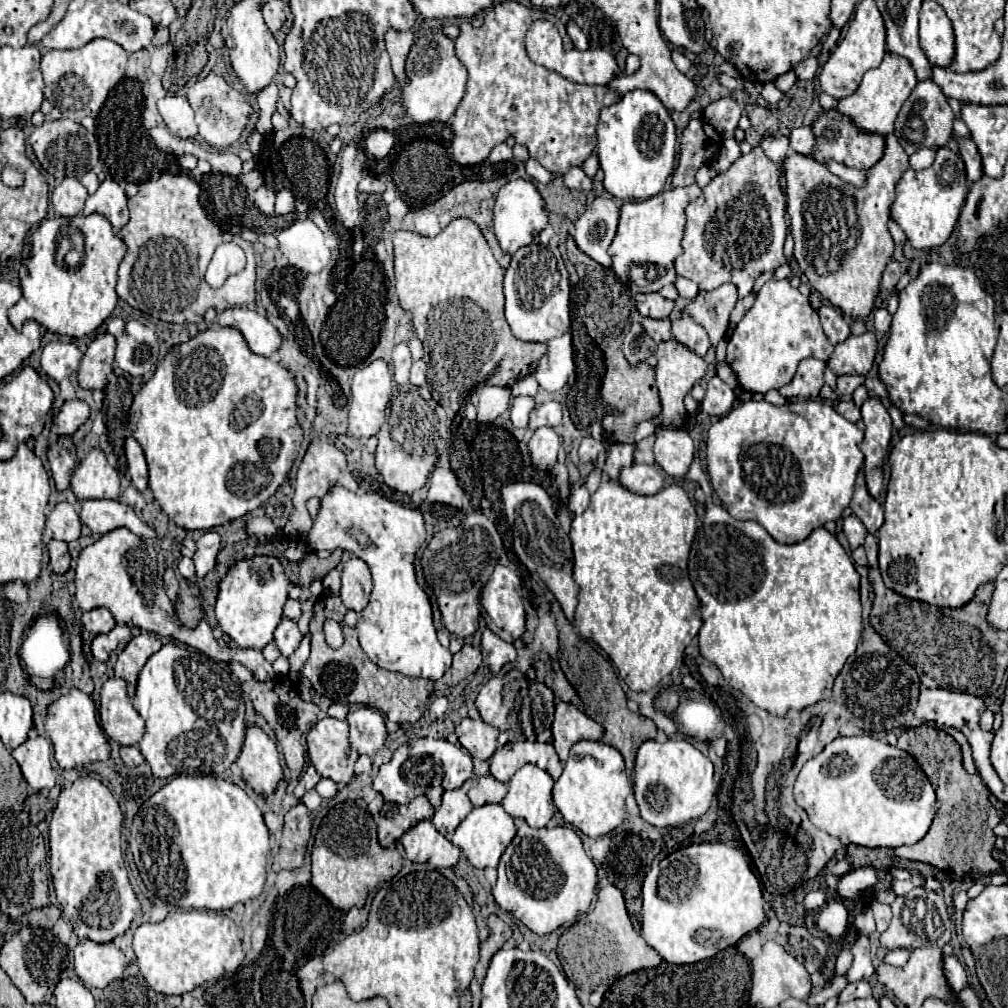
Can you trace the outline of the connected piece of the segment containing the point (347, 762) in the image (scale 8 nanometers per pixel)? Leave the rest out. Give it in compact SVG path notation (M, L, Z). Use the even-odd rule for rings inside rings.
M325 717L307 735L307 754L317 773L335 783L349 783L359 753L351 747L347 721Z

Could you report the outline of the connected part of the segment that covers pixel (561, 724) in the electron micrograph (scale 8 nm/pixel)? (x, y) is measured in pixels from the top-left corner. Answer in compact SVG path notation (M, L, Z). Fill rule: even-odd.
M557 703L551 733L553 733L553 747L559 755L559 759L565 763L573 743L577 743L581 739L591 739L591 741L601 739L603 727L599 723L595 723L593 719L589 719L575 705Z

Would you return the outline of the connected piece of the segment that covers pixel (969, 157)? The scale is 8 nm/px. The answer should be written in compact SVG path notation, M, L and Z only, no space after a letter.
M955 137L955 141L959 147L959 157L963 159L965 169L967 169L967 179L977 181L983 175L983 171L981 171L981 157L975 149L973 139L971 137Z

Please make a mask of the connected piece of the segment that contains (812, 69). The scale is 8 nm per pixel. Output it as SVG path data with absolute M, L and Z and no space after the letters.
M805 57L793 71L799 79L813 79L817 73L817 67L819 67L819 63L815 57Z

